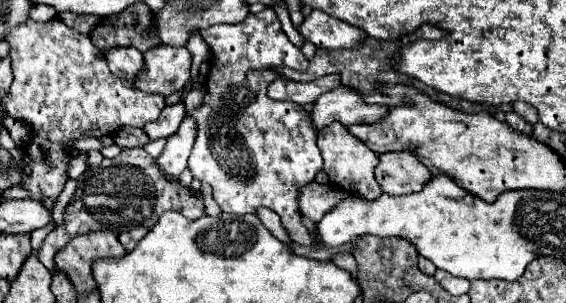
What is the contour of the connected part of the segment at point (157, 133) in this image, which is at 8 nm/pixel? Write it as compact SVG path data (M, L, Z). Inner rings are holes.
M179 102L175 106L165 106L159 120L157 122L151 122L147 124L145 128L145 134L151 138L151 140L157 140L157 138L169 138L171 134L177 132L179 124L183 122L183 118L187 116L185 112L185 106Z

